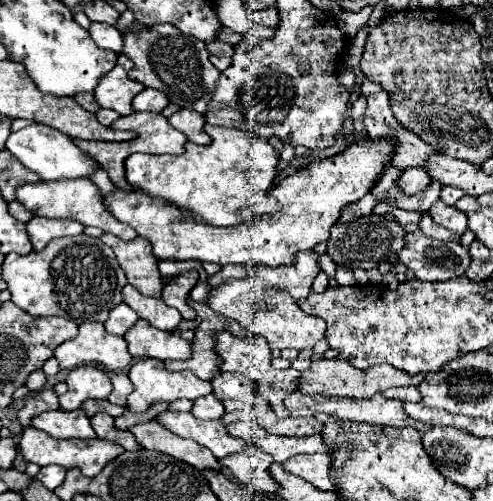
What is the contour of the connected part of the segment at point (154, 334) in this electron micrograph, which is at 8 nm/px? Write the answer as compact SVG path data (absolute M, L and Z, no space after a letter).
M140 319L124 339L128 341L128 351L134 359L156 357L166 361L192 357L192 341L182 339L176 331L160 331L144 319Z

